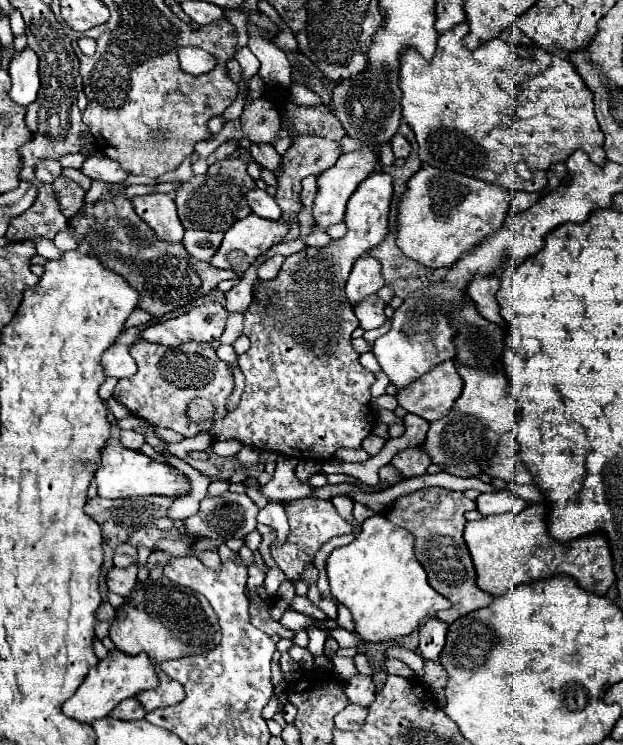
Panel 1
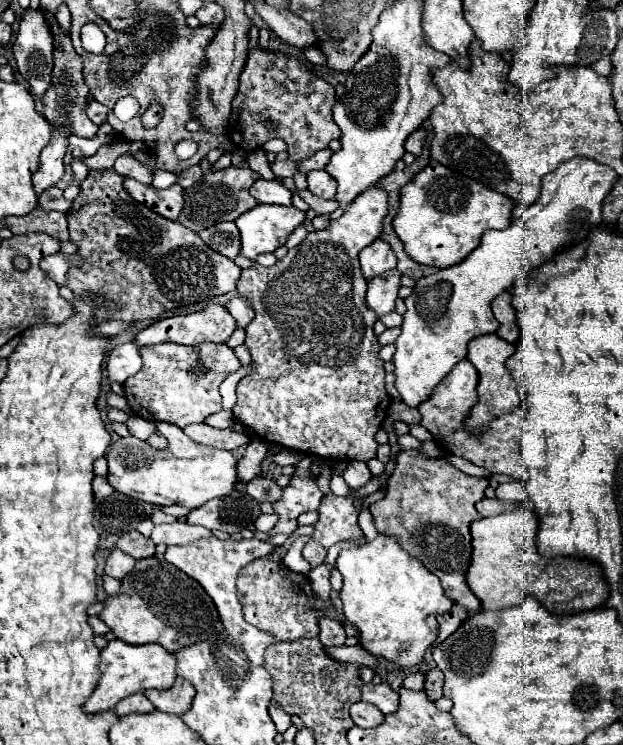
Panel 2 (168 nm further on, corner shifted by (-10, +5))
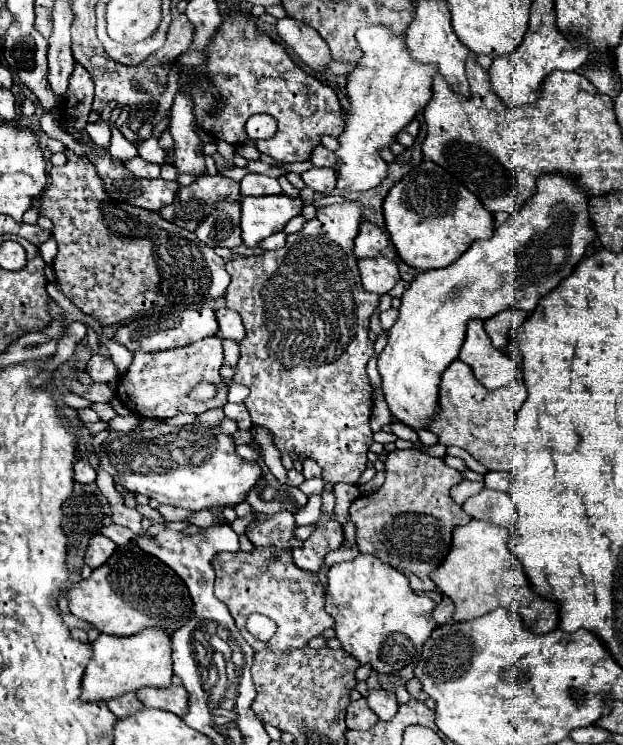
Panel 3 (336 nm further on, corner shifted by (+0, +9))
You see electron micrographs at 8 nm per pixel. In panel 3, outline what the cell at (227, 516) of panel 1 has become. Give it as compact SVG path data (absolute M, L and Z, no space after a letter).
M158 506L158 512L160 512L166 520L170 520L170 522L182 522L182 520L186 520L186 518L192 516L190 510L172 508L172 506Z

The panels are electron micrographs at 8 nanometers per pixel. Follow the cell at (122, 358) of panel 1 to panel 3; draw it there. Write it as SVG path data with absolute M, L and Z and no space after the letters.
M88 328L88 344L92 348L92 358L88 362L86 372L92 376L94 382L114 382L118 378L118 368L112 358L100 354L100 342L92 328Z

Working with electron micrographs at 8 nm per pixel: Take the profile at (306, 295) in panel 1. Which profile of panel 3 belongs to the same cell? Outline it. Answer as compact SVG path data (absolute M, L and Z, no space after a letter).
M346 200L342 204L332 204L332 206L324 206L318 210L314 220L308 220L304 224L304 228L296 234L290 234L286 238L286 246L274 252L264 252L262 256L248 256L248 258L240 258L240 260L228 260L226 262L226 270L232 276L232 282L226 290L226 306L236 310L242 316L244 328L246 328L246 336L240 340L240 360L234 368L234 378L232 382L242 384L246 388L250 388L250 396L244 400L246 410L250 412L252 424L266 428L272 436L274 436L274 444L282 454L306 454L308 458L316 460L322 466L322 478L326 482L348 482L354 484L360 474L366 470L366 454L372 440L372 430L370 430L370 414L372 414L372 386L366 374L366 362L374 356L374 344L368 338L368 324L370 324L370 316L374 312L374 308L378 306L378 296L376 294L366 294L366 290L362 290L360 284L360 274L358 274L358 262L352 254L354 248L354 238L358 234L358 228L362 224L362 202L352 202Z

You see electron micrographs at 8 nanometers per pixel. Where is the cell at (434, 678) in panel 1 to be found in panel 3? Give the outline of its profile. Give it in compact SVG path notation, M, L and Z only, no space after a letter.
M414 676L412 680L408 680L408 682L406 682L406 690L408 690L408 692L410 692L410 696L412 696L412 698L416 698L416 700L422 700L422 702L424 702L424 700L428 700L428 694L426 694L426 692L422 692L422 684L420 684L420 680L418 680L416 676Z

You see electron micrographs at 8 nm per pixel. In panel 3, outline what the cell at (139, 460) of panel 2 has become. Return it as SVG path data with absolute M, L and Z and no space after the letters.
M222 408L208 410L196 418L194 424L188 426L170 426L170 424L156 424L150 430L134 430L134 432L110 432L110 436L102 442L100 464L102 468L114 478L116 484L124 486L134 494L146 494L148 498L158 500L160 504L186 508L192 512L216 506L236 506L244 502L246 492L254 486L260 478L262 470L258 462L248 462L236 456L234 440L220 432L218 424L224 418Z

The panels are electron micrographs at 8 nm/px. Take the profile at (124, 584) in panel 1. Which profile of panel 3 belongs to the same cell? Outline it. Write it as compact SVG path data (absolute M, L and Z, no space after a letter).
M96 534L88 544L84 562L90 568L100 568L114 554L114 550L116 550L116 546L114 546L114 542L110 542L110 538L106 538L102 534Z

